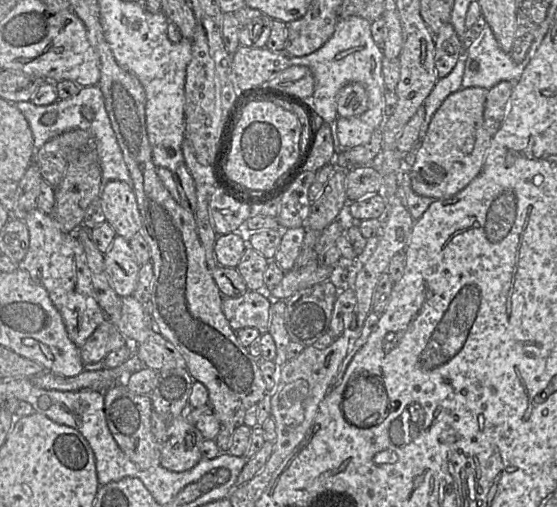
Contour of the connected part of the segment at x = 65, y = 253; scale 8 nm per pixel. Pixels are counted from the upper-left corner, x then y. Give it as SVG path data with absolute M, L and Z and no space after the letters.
M38 208L31 210L24 218L24 222L29 231L29 248L20 262L20 267L43 285L62 317L69 339L77 347L81 347L95 329L108 318L95 299L84 249L75 233L64 232L52 215Z

